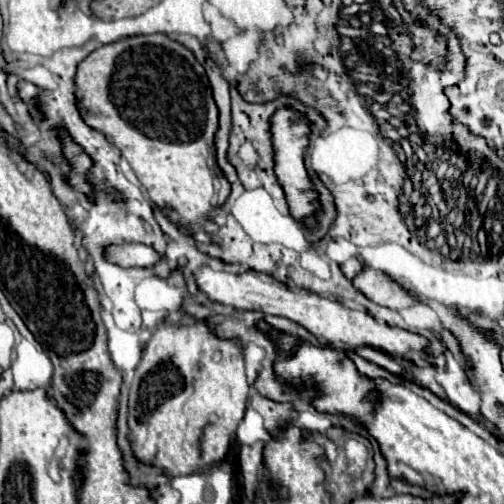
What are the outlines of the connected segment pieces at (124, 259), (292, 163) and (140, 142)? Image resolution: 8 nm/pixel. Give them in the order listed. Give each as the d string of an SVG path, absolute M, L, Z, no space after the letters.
M146 244L110 246L106 256L110 262L120 266L154 266L160 260L160 256Z
M278 108L272 114L272 148L274 148L274 172L278 182L284 188L286 202L290 208L290 214L294 220L298 220L304 228L314 230L318 226L318 212L322 212L320 206L320 194L314 190L306 166L304 166L304 154L310 142L310 132L312 132L312 122L306 118L306 114L294 110L294 108Z
M166 34L132 36L94 50L76 74L76 96L82 118L92 128L110 134L116 148L132 166L136 178L156 210L160 210L172 224L188 228L192 234L202 234L204 224L210 222L210 212L222 208L230 196L230 182L216 162L214 136L218 130L218 106L204 66L180 42Z

